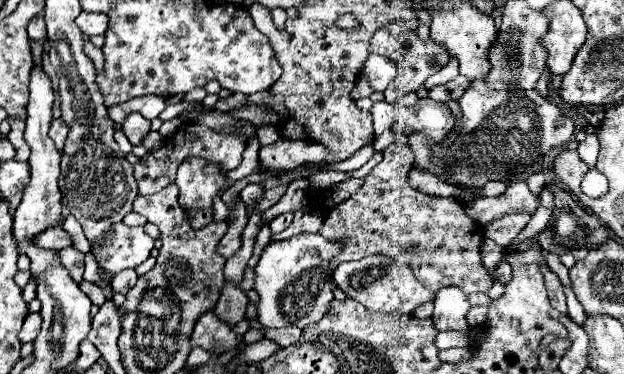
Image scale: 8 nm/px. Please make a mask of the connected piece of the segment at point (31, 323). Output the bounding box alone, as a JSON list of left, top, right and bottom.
[19,314,41,344]

